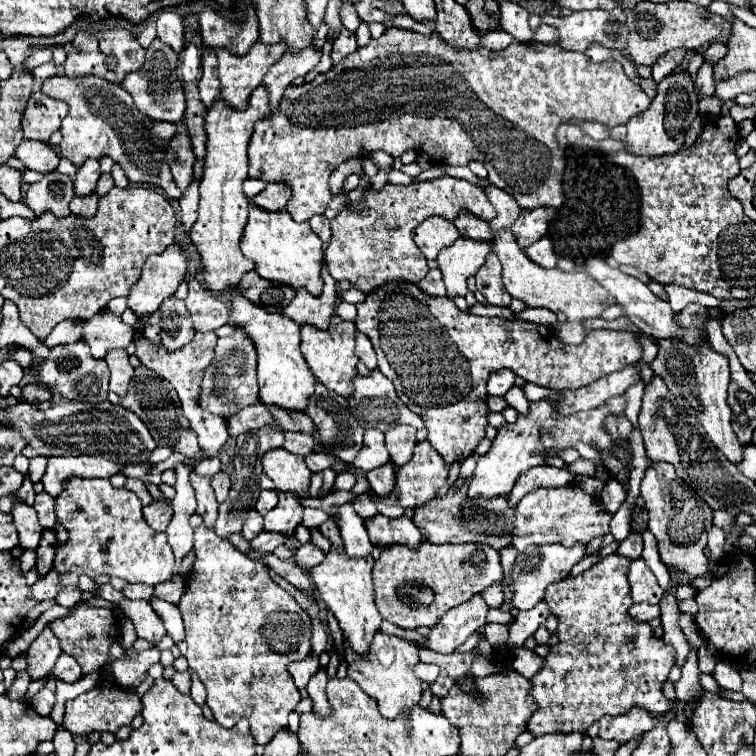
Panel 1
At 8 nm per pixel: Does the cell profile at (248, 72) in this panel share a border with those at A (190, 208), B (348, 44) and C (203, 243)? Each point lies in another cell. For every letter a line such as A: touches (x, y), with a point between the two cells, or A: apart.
A: apart
B: apart
C: touches (239, 109)

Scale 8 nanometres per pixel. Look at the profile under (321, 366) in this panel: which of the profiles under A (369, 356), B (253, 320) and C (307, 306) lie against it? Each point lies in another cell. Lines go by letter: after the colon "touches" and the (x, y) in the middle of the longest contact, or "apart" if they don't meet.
A: touches (354, 349)
B: touches (304, 357)
C: touches (314, 326)

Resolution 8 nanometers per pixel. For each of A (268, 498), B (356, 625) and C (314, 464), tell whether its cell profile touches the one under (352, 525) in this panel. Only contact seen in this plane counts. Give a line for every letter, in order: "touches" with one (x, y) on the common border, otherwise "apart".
A: apart
B: touches (344, 547)
C: apart

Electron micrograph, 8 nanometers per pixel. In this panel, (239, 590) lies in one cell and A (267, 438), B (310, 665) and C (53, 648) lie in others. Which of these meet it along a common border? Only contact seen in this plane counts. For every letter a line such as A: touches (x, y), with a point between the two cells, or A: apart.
A: touches (219, 536)
B: touches (292, 675)
C: apart

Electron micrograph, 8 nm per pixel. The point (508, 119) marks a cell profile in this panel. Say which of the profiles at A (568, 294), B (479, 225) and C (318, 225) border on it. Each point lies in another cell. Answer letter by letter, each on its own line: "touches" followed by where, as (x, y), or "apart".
A: touches (508, 194)
B: apart
C: touches (314, 215)

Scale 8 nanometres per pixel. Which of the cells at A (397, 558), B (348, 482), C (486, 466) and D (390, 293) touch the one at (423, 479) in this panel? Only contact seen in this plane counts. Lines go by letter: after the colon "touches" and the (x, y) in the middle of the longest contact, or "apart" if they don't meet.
A: apart
B: apart
C: apart
D: touches (438, 454)

